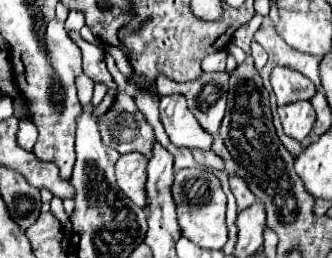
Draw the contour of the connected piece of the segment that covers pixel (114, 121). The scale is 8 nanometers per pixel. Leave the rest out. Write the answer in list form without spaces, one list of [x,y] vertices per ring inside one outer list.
[[[107,54],[105,56],[105,62],[107,62],[107,70],[111,72],[113,76],[113,82],[115,82],[115,98],[113,98],[113,104],[111,108],[97,118],[97,124],[99,124],[99,132],[101,132],[101,138],[103,138],[103,144],[109,146],[109,148],[115,148],[119,154],[127,154],[127,152],[141,152],[145,154],[147,158],[151,158],[151,146],[155,142],[155,136],[153,136],[153,128],[149,126],[147,118],[143,116],[143,112],[139,112],[137,104],[135,104],[135,98],[127,92],[127,80],[125,76],[117,70],[113,58]]]

